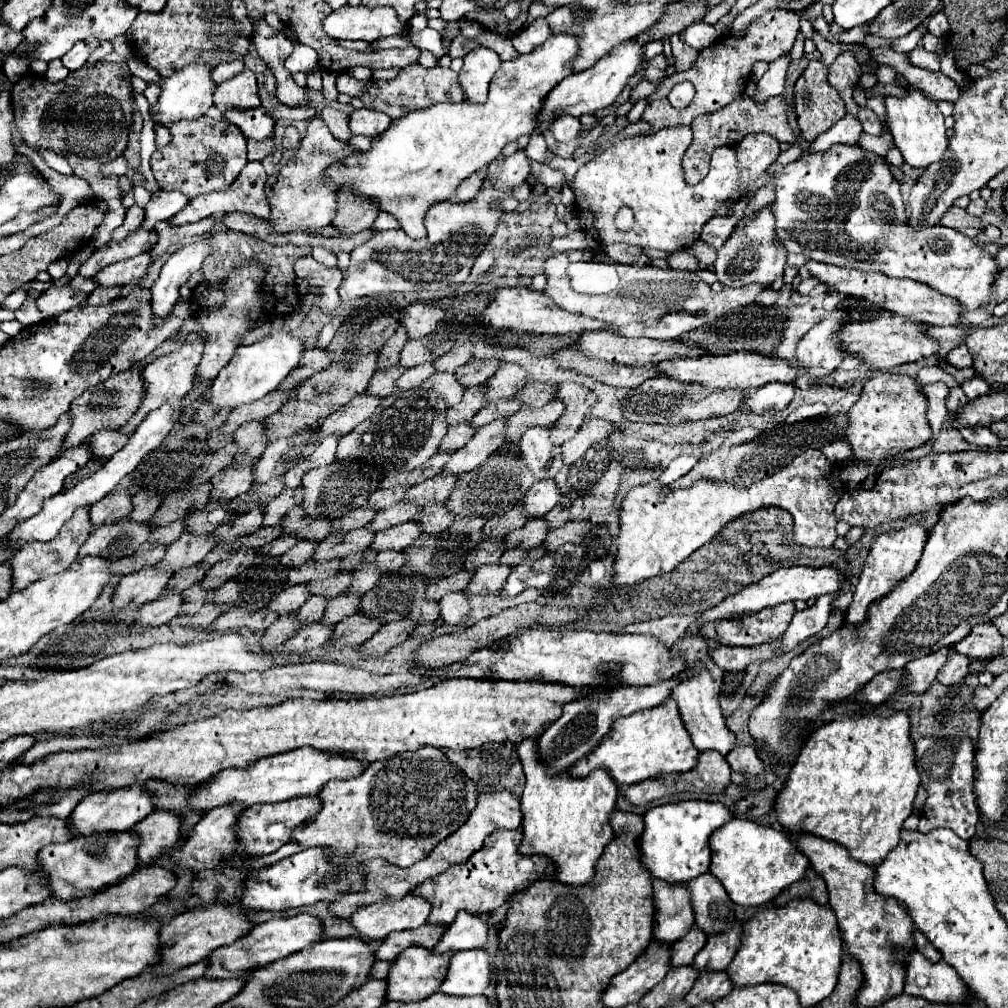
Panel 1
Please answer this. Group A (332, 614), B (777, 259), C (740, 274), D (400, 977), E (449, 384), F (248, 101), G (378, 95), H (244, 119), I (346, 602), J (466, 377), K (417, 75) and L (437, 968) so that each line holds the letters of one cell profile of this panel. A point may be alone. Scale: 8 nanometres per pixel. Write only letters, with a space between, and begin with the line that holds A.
A I
B C
D L
E
F
G K
H
J

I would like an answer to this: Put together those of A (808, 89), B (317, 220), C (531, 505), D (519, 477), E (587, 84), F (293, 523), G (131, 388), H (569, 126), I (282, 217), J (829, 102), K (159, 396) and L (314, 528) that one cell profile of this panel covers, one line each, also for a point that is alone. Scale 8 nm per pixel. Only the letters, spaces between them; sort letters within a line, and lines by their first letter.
A J
B I
C
D
E
F L
G
H
K

